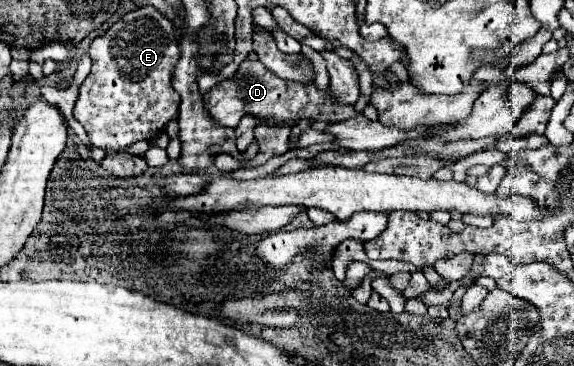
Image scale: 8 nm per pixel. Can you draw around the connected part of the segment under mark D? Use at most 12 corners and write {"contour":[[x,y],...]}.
{"contour":[[259,60],[205,94],[221,126],[245,114],[341,122],[355,114],[315,84],[281,80]]}

